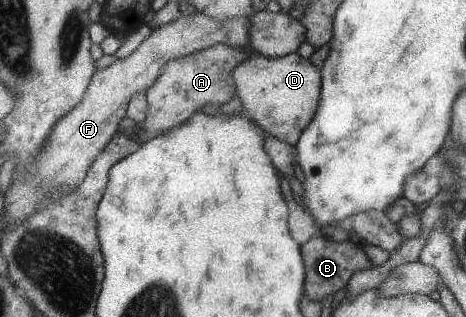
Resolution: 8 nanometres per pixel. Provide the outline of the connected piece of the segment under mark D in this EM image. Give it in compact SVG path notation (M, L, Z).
M250 51L250 57L234 69L232 79L243 113L269 136L294 146L317 108L317 96L321 96L319 70L309 64L309 59L297 53L271 58Z

